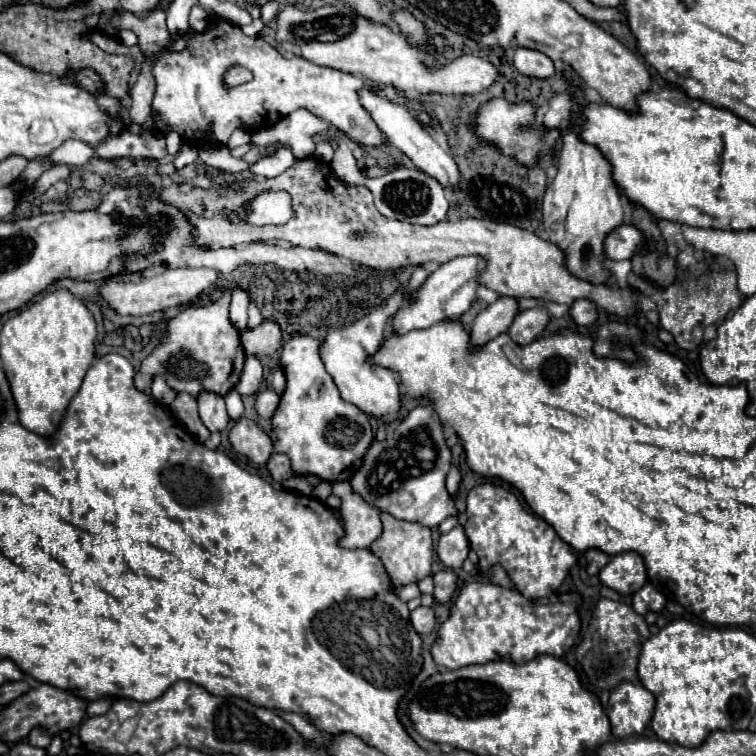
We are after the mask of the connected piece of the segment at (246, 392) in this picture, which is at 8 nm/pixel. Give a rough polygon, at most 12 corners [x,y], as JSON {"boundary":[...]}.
{"boundary":[[246,356],[240,382],[240,396],[258,394],[264,380],[256,356]]}

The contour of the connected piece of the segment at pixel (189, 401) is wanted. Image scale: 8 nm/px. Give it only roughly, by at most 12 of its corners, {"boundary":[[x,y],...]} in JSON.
{"boundary":[[178,394],[172,412],[200,442],[210,436],[196,398]]}

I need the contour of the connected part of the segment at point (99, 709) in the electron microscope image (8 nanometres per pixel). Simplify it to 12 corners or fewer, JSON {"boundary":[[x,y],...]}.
{"boundary":[[112,697],[89,702],[86,710],[91,717],[105,714]]}

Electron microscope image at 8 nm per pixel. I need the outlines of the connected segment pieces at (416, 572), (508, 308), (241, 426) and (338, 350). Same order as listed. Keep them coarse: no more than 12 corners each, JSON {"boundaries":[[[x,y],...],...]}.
{"boundaries":[[[382,512],[370,546],[392,584],[418,582],[432,568],[432,532]],[[500,296],[476,316],[472,342],[482,346],[506,332],[520,308]],[[246,418],[234,422],[230,444],[256,464],[274,452],[270,436]],[[420,266],[382,308],[330,330],[322,360],[342,398],[380,422],[400,414],[392,370],[368,364]]]}

